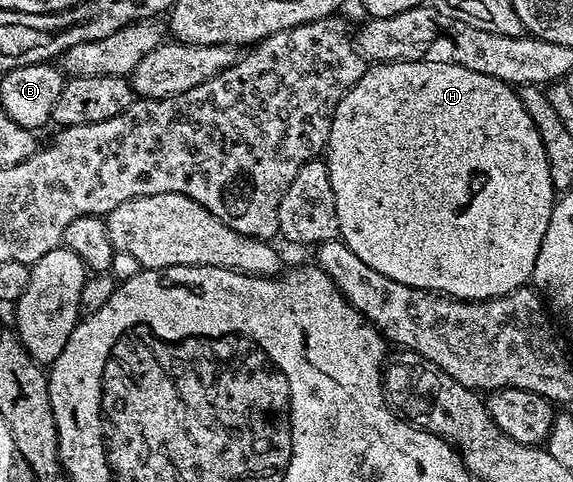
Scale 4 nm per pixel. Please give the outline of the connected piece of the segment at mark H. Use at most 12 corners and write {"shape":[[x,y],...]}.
{"shape":[[371,66],[338,234],[400,285],[531,282],[556,192],[511,84]]}

